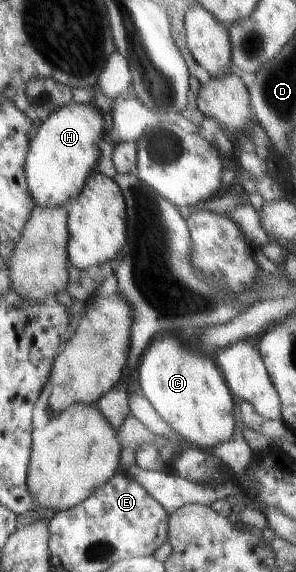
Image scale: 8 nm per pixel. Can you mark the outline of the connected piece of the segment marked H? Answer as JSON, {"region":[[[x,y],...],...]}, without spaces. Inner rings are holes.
{"region":[[[73,100],[71,105],[65,105],[62,108],[56,109],[46,120],[40,122],[36,136],[30,140],[27,158],[25,160],[25,177],[30,196],[35,200],[35,204],[38,207],[44,207],[47,209],[57,209],[58,207],[64,207],[66,202],[74,202],[76,198],[81,196],[83,189],[85,188],[86,179],[92,174],[95,164],[99,155],[99,140],[106,140],[108,133],[102,128],[102,115],[98,111],[94,110],[88,104],[78,104]]]}

